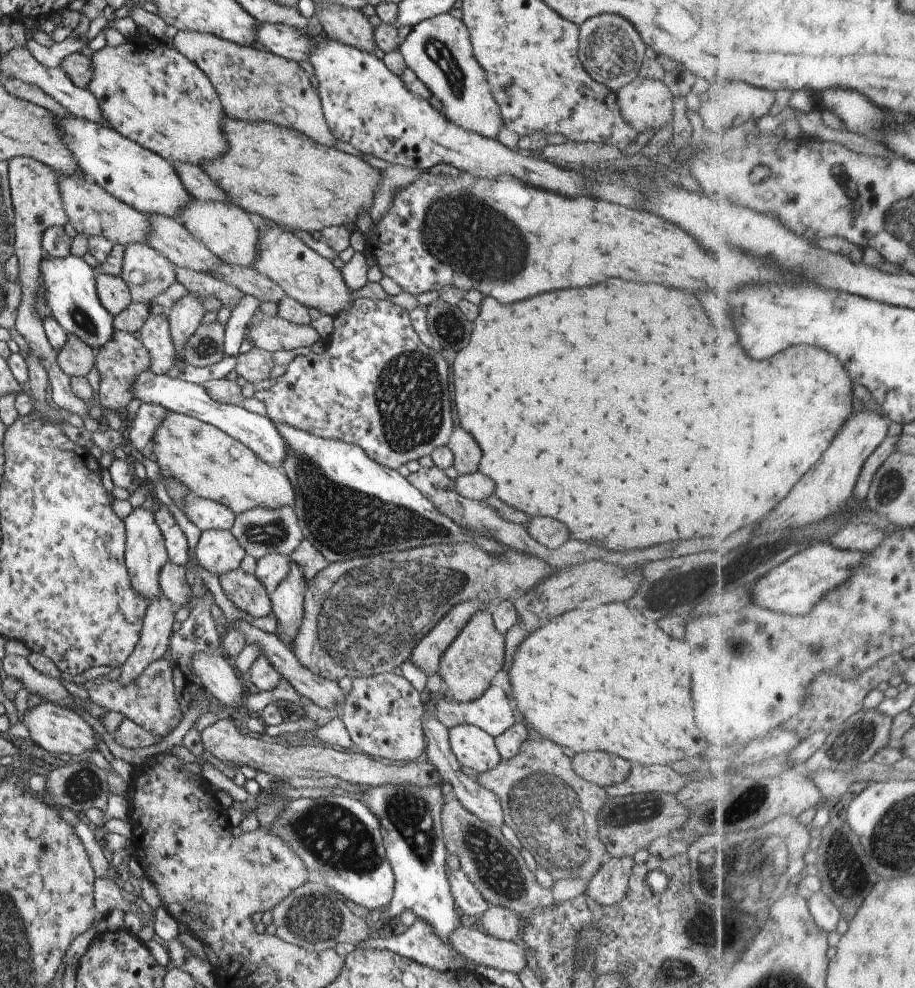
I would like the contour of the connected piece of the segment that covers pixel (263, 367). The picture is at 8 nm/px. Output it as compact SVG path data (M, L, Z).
M253 346L245 353L239 353L234 367L235 372L247 382L256 383L268 378L271 367L275 365L271 353Z

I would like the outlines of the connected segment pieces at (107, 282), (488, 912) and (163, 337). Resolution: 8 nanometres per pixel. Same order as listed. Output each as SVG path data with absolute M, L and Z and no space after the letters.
M96 273L96 295L101 306L112 316L129 306L130 292L121 277Z
M488 905L481 915L481 925L478 927L491 936L504 941L518 941L519 916L512 913L508 908L499 905Z
M148 315L139 331L139 341L150 358L149 370L162 375L174 364L174 346L169 334L167 316Z

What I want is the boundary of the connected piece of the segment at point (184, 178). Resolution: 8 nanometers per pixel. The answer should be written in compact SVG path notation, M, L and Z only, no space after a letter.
M173 163L182 185L190 192L193 199L200 201L217 201L218 203L229 203L227 195L214 185L207 173L199 165L190 165L189 163Z

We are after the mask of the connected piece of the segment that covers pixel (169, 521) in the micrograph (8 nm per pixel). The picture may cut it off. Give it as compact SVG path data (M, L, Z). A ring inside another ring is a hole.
M160 506L154 512L154 521L162 534L168 561L178 567L185 567L187 562L187 541L185 541L185 535L175 524L166 507Z

